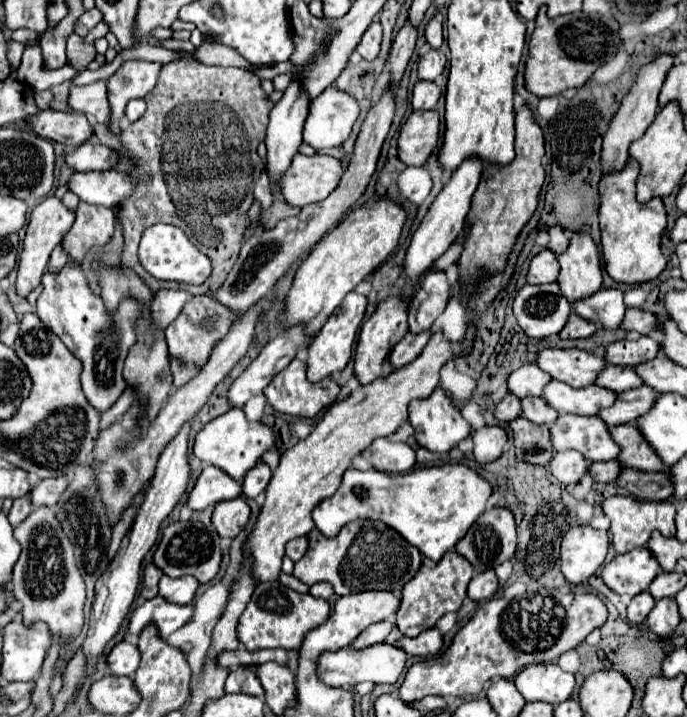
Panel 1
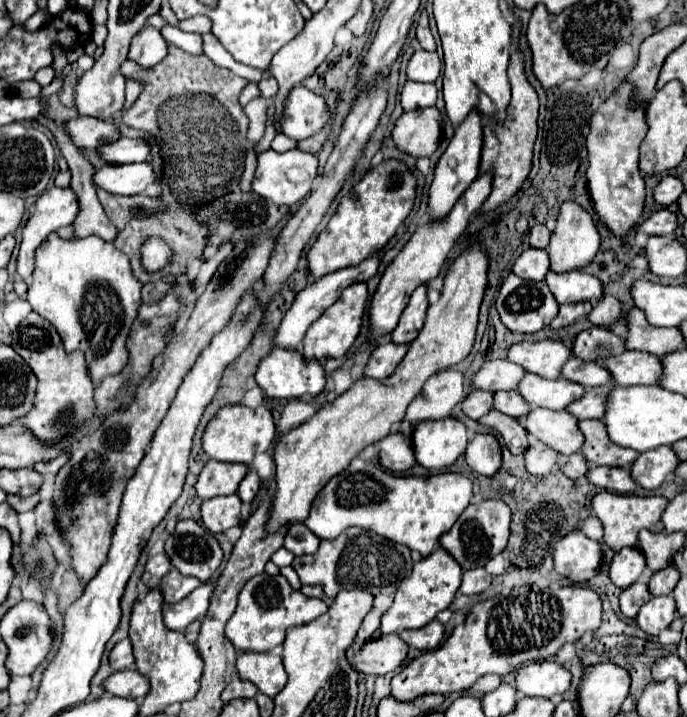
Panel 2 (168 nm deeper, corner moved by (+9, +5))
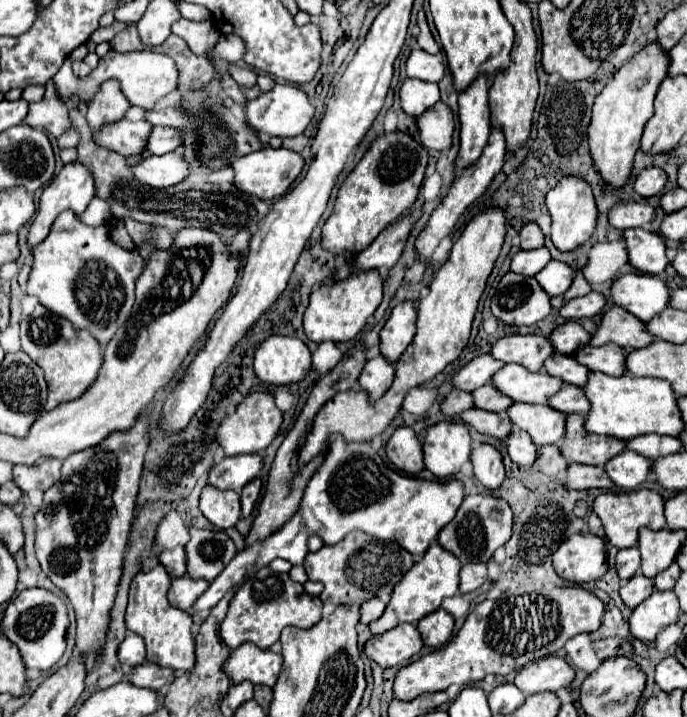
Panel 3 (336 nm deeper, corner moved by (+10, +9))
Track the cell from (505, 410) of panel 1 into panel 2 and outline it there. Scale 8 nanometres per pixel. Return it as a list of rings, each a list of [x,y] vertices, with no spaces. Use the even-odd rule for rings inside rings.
[[[473,390],[465,400],[463,400],[463,414],[479,420],[481,416],[485,416],[491,408],[493,408],[493,392],[485,392],[485,390]]]

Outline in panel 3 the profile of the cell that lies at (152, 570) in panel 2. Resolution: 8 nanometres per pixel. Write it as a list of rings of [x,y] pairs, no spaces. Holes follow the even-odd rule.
[[[172,548],[172,550],[162,550],[158,556],[158,562],[166,568],[170,576],[184,576],[184,548]]]

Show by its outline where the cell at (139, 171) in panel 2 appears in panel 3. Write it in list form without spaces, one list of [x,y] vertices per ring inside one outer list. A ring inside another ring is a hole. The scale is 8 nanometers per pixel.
[[[164,154],[164,156],[146,156],[132,166],[132,176],[142,186],[168,188],[182,182],[188,176],[188,168],[182,160],[182,154]]]

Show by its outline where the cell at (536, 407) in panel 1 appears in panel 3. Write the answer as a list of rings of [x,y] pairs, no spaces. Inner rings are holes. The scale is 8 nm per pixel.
[[[486,384],[484,388],[476,388],[476,392],[472,392],[472,396],[474,396],[476,408],[490,410],[490,412],[502,414],[512,406],[512,400],[508,400],[508,396],[502,396],[502,392],[496,390],[494,384]]]

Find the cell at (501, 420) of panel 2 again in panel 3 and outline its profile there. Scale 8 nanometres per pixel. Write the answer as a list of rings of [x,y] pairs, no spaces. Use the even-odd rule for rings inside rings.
[[[470,408],[468,412],[462,412],[460,418],[462,418],[464,424],[470,424],[480,434],[488,434],[488,436],[494,436],[498,440],[506,440],[510,436],[510,432],[512,432],[510,422],[502,420],[500,414],[496,414],[496,412]]]

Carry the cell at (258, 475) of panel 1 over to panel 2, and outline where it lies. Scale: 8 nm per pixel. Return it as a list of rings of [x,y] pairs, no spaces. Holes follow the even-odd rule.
[[[249,470],[249,474],[243,478],[243,482],[239,484],[239,490],[237,490],[237,494],[239,494],[239,498],[243,500],[243,502],[253,502],[253,498],[255,498],[255,494],[259,492],[259,486],[261,486],[261,480],[259,480],[259,476],[257,476],[257,472],[255,470]]]

